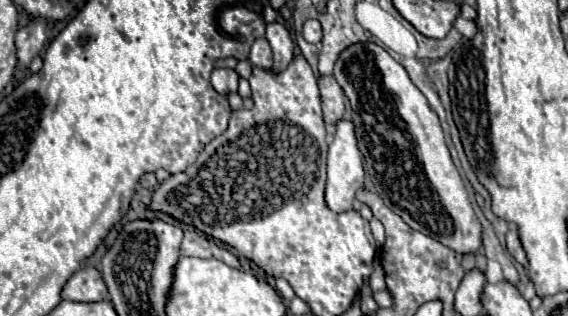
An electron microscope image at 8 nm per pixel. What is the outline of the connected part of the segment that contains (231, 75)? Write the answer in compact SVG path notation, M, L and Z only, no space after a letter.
M214 69L212 71L212 87L222 95L238 91L238 79L240 77L234 69Z

